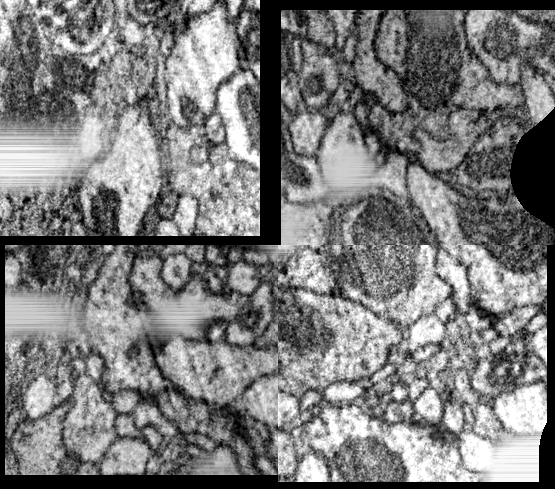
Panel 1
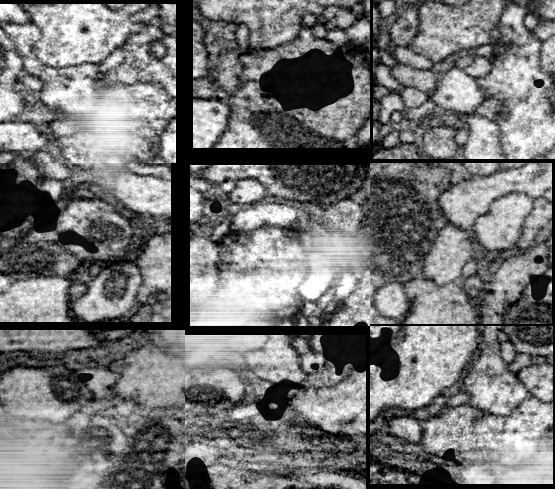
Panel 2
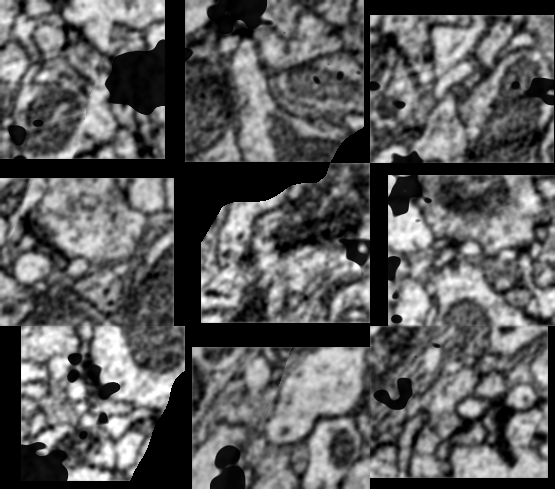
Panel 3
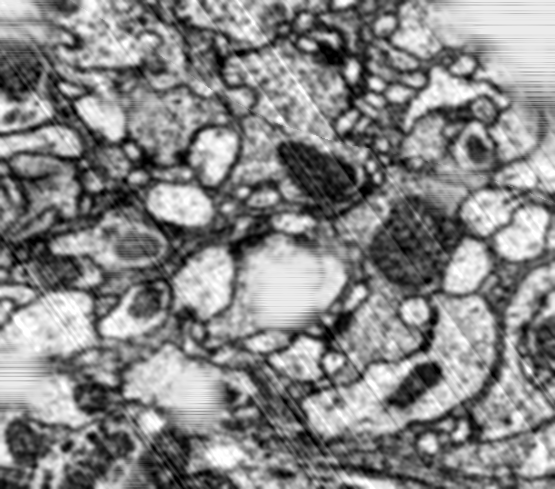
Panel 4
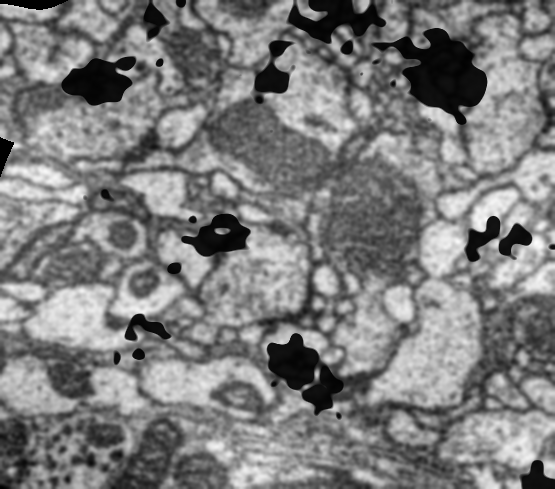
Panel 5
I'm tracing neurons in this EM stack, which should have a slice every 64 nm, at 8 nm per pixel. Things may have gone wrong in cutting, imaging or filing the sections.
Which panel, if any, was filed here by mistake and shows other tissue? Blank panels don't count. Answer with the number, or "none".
none

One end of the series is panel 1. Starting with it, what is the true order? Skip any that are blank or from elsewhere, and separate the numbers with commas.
1, 3, 5, 2, 4

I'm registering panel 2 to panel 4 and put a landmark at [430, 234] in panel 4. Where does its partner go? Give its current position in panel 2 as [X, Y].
[409, 224]

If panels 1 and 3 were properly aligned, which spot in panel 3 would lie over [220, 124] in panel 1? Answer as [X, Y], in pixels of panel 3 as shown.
[306, 459]

